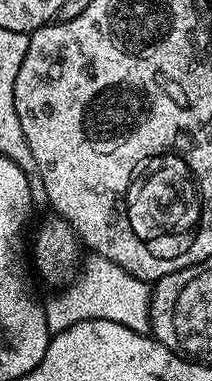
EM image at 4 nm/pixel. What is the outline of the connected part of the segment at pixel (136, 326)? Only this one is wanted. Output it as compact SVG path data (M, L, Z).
M92 256L89 259L89 262L84 266L84 271L76 279L73 277L63 287L65 290L61 294L56 294L49 302L43 303L49 331L52 334L61 334L66 328L78 324L80 314L82 314L82 308L80 308L82 300L84 300L84 304L88 300L90 308L88 310L84 308L84 312L92 314L92 322L94 320L110 320L114 324L122 324L139 334L148 334L150 330L148 324L149 283L143 278L135 278L133 274L127 274L122 267L110 260L99 256Z

